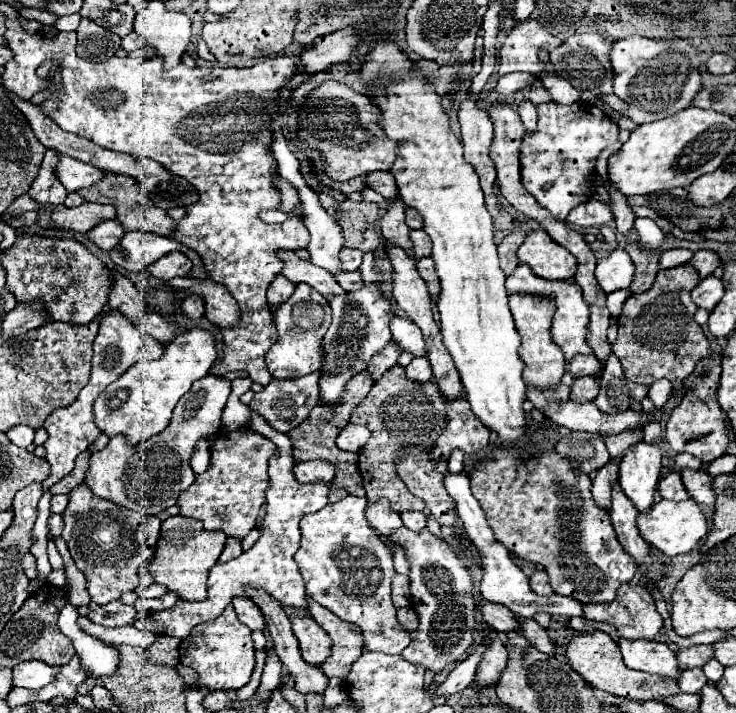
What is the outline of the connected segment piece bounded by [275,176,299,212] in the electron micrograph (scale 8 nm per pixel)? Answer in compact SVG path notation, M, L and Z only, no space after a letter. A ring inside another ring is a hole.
M279 176L275 178L275 186L281 192L281 210L283 212L291 212L295 208L295 204L299 202L299 196L295 194L295 190L291 190L291 186L287 186L287 182L283 182Z

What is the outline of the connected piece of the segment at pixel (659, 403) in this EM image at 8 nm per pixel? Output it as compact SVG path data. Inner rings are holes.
M659 380L659 382L655 382L655 384L651 384L651 388L649 388L649 398L651 398L651 402L655 404L655 408L665 408L667 406L667 402L669 402L669 398L671 398L671 390L673 390L673 384L669 382L669 380Z

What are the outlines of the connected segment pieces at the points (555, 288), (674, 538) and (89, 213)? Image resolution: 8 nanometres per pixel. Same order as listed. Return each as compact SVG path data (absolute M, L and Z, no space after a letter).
M519 264L511 276L507 276L505 288L509 294L531 294L537 298L547 298L555 304L553 314L553 326L551 326L551 338L553 342L563 350L565 362L571 362L577 354L593 354L591 346L587 344L587 332L589 332L589 304L583 298L583 292L577 284L567 280L543 280L535 276L527 264Z
M687 498L681 502L661 500L661 502L653 504L649 514L639 514L637 526L639 526L639 532L643 534L643 538L655 550L665 552L667 556L677 556L677 554L689 552L699 544L701 538L707 536L707 520L705 520L703 508L693 498Z
M59 204L53 212L53 224L57 228L65 228L65 230L77 230L77 232L89 232L91 228L95 228L99 222L109 220L109 218L117 218L115 206L111 204L81 204L77 208L67 208L63 204Z

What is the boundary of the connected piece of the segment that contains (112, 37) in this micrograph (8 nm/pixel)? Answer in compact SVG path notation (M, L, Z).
M81 18L77 36L77 54L89 62L105 62L107 58L115 56L115 52L121 48L121 38L117 34L97 26L87 18Z

